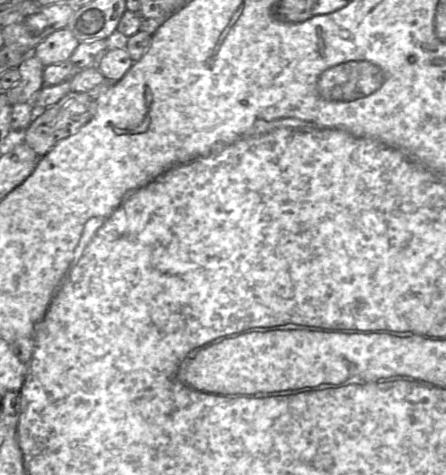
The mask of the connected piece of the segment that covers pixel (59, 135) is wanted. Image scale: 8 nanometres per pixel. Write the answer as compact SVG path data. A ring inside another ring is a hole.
M104 81L93 89L84 92L69 92L56 104L37 111L31 124L22 134L22 140L29 145L39 157L45 156L58 142L76 134L82 126L95 115L98 105L106 97L112 83Z

